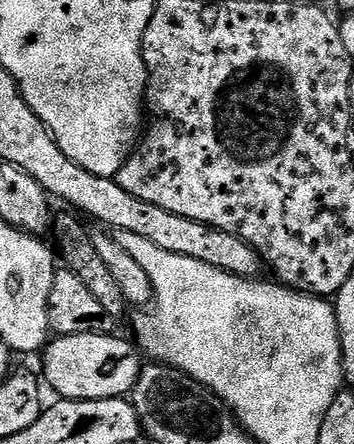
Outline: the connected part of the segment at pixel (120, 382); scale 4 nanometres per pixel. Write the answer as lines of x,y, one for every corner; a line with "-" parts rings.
116,334
107,335
59,335
50,338
44,352
45,379
44,382
54,387
62,399
119,399
128,396
143,366
141,351
127,338
116,339

